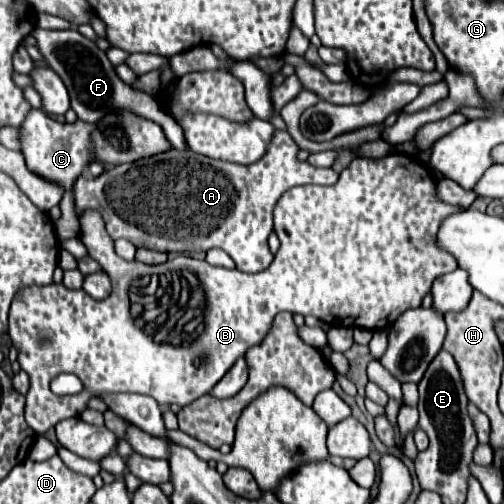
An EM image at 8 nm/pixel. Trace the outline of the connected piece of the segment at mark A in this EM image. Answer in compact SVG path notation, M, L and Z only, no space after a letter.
M277 131L265 157L257 163L251 163L251 165L241 165L241 163L231 163L231 161L217 161L217 159L209 159L205 155L199 155L199 153L193 153L193 151L177 151L177 149L169 149L165 153L159 153L159 155L153 155L153 157L147 157L147 159L139 159L137 163L123 163L123 165L117 165L109 171L105 171L103 175L99 177L79 177L73 185L73 201L75 201L75 213L77 217L81 217L83 211L87 209L93 209L93 211L99 211L103 221L105 221L105 229L109 233L111 239L127 239L131 241L135 247L145 247L145 249L153 249L153 251L161 251L161 253L181 253L181 251L209 251L211 247L219 247L223 251L227 251L233 261L237 263L237 269L245 271L245 273L257 273L257 271L263 271L265 267L271 265L273 261L273 253L269 251L269 245L267 245L267 237L273 229L273 209L277 205L277 201L281 199L281 195L285 191L289 191L291 187L295 185L307 185L307 183L315 183L315 185L333 185L339 175L335 169L321 169L321 167L315 167L307 161L299 161L297 159L297 153L299 153L299 145L293 141L293 137L287 133L287 131Z

